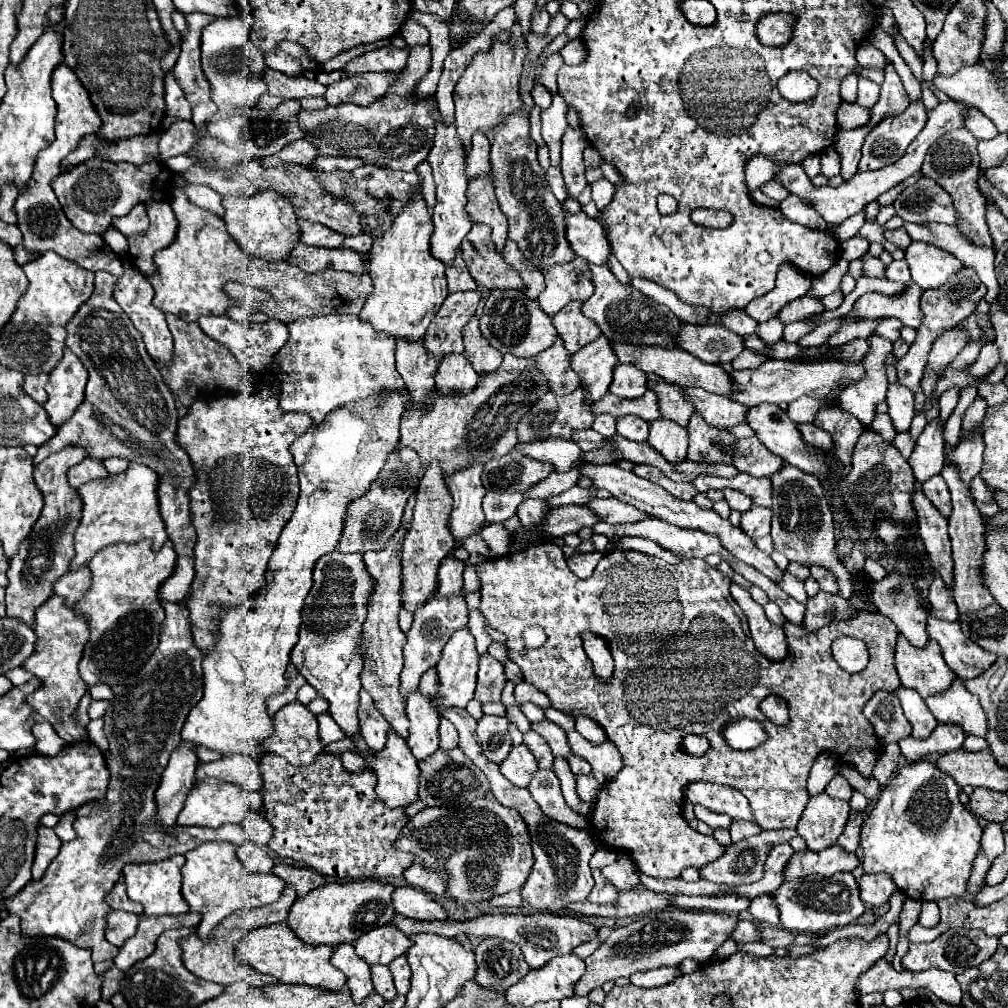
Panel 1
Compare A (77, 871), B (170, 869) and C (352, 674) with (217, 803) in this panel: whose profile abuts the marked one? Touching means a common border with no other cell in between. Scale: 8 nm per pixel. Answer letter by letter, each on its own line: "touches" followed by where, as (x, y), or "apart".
A: touches (209, 827)
B: apart
C: apart

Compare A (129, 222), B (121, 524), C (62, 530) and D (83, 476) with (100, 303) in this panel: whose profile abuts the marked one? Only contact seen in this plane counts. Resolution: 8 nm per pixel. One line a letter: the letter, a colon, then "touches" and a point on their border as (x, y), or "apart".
A: apart
B: touches (156, 494)
C: touches (63, 449)
D: touches (94, 459)

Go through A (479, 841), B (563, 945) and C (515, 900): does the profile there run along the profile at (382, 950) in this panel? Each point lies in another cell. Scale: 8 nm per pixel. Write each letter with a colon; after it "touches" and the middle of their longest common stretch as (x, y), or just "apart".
A: apart
B: touches (399, 929)
C: apart

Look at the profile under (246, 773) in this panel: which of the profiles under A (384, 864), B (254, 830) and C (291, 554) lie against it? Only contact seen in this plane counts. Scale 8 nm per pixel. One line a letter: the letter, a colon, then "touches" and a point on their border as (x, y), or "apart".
A: touches (260, 776)
B: apart
C: touches (241, 754)

